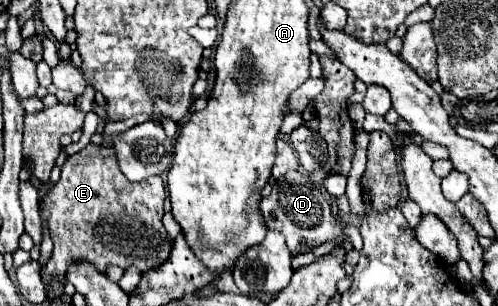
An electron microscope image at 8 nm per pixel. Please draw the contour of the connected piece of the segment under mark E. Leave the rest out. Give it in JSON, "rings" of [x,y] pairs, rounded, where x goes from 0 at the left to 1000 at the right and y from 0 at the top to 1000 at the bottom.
{"rings":[[[177,467],[161,500],[137,513],[124,539],[120,592],[84,657],[108,788],[104,840],[84,879],[88,925],[96,931],[108,905],[129,918],[133,873],[153,859],[153,846],[177,846],[205,886],[221,866],[245,879],[269,866],[281,892],[321,873],[341,833],[341,801],[349,801],[325,735],[329,644],[325,578],[313,572],[281,598],[261,598],[245,572],[221,480]]]}

